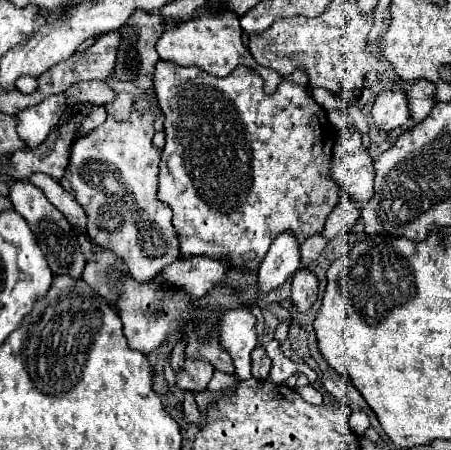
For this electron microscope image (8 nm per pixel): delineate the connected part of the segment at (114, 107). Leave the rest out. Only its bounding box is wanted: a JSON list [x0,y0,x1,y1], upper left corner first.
[104,93,134,121]

